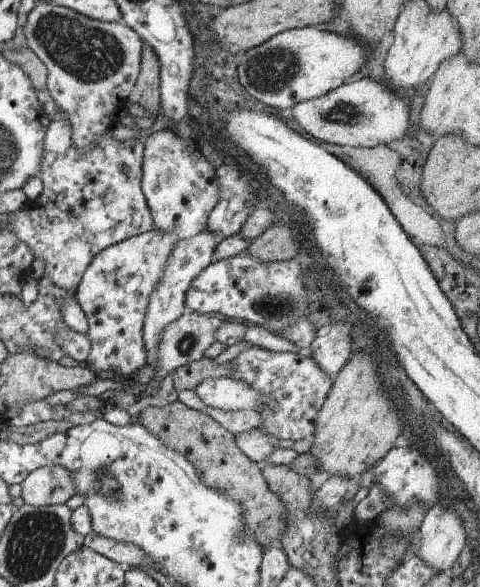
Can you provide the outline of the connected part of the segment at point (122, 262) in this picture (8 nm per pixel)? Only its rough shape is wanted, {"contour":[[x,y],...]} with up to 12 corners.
{"contour":[[154,229],[102,250],[76,294],[84,364],[147,365],[152,294],[180,238]]}

